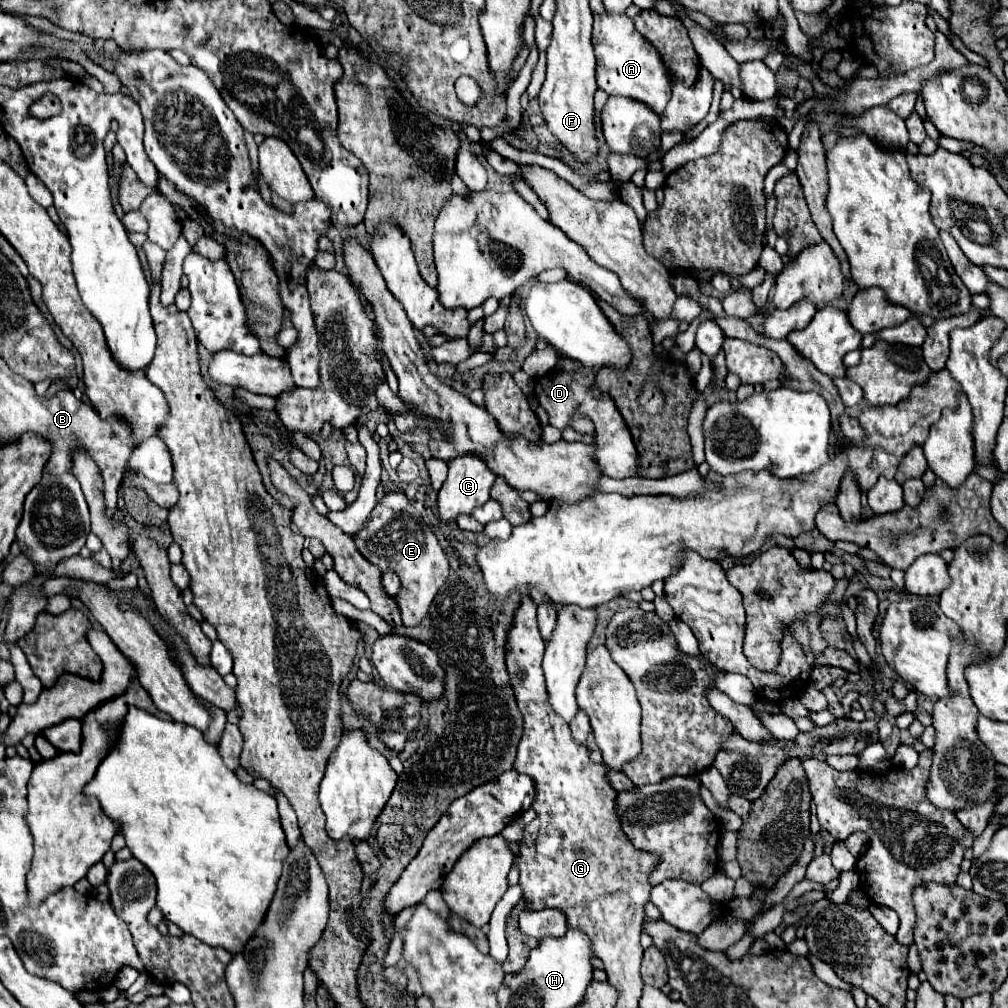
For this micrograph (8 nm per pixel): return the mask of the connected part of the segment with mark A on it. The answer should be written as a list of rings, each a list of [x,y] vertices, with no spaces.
[[[595,13],[593,23],[593,47],[597,55],[597,85],[607,95],[633,97],[649,105],[659,115],[665,111],[671,93],[671,77],[665,69],[657,49],[641,37],[635,29],[633,19],[617,13]]]

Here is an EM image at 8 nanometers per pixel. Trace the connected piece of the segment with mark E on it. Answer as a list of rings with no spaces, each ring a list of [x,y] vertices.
[[[387,493],[377,507],[371,511],[365,527],[353,535],[359,553],[381,571],[393,571],[401,579],[401,597],[397,597],[401,619],[405,627],[419,625],[433,603],[437,589],[445,583],[449,573],[447,557],[437,543],[431,527],[421,519],[421,515],[405,501],[403,493]]]

